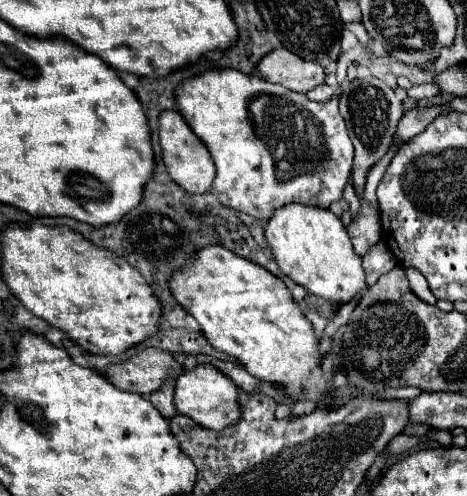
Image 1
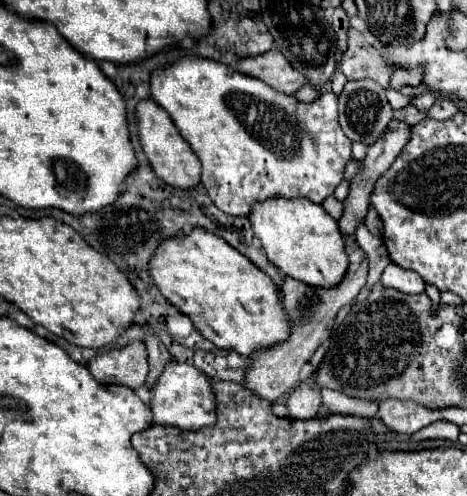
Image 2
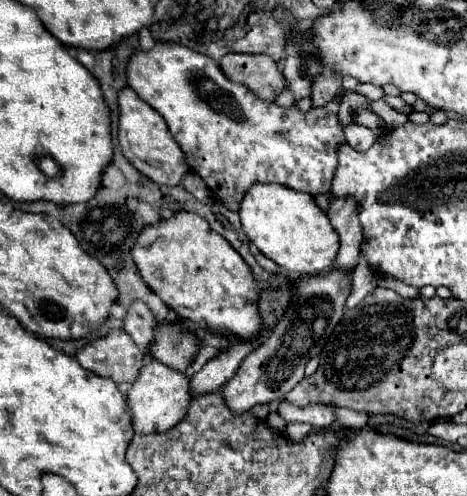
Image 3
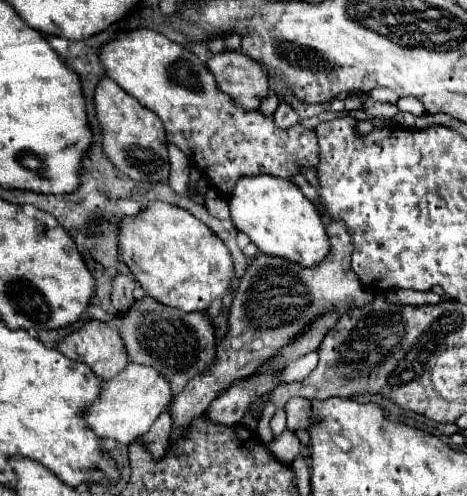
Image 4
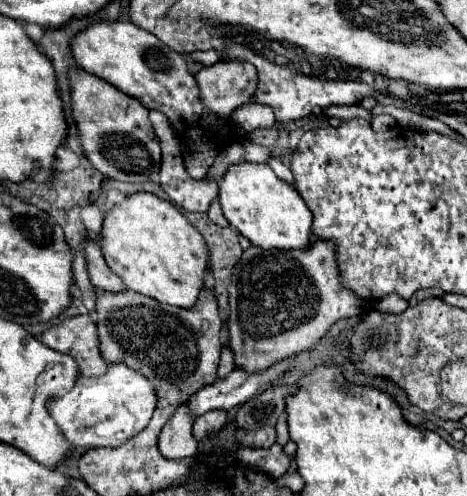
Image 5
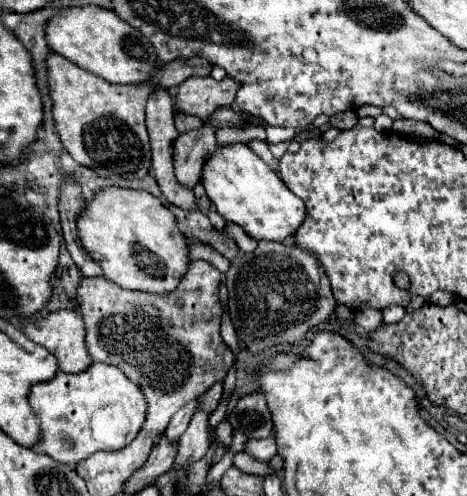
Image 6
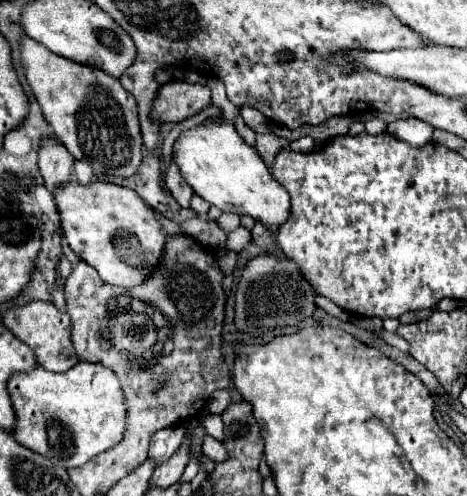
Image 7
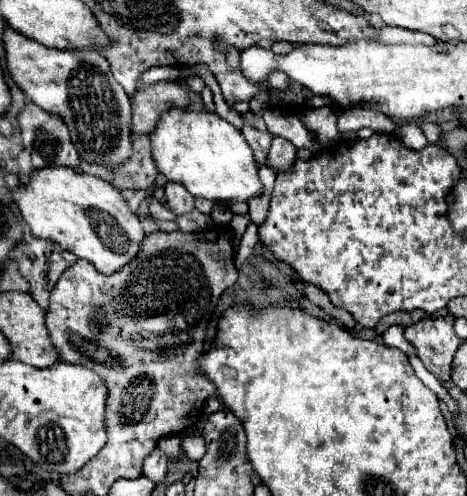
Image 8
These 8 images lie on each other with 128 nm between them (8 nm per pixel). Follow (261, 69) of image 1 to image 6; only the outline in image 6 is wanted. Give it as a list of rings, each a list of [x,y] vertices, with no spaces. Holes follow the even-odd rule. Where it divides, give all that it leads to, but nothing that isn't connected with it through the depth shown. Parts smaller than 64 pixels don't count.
[[[192,76],[176,88],[174,106],[176,112],[206,118],[220,106],[232,106],[236,98],[238,82],[232,78],[224,78],[216,82],[212,76],[198,78]]]

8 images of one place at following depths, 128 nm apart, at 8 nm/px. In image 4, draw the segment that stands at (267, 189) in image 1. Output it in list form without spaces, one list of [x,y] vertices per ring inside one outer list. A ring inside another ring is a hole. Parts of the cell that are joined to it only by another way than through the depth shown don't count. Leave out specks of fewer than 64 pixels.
[[[136,28],[116,34],[116,38],[100,46],[98,60],[108,78],[162,120],[168,142],[176,144],[202,174],[214,182],[224,198],[230,196],[240,176],[264,172],[288,180],[298,172],[300,164],[316,166],[318,162],[314,130],[302,124],[280,130],[272,118],[262,116],[258,110],[244,112],[236,108],[232,100],[218,90],[206,64],[188,48],[168,40],[156,30]]]

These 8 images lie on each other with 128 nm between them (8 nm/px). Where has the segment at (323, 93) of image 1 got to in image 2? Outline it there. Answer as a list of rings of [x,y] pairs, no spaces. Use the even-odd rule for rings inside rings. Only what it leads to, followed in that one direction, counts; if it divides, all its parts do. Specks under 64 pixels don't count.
[[[306,84],[306,86],[302,86],[302,88],[294,94],[294,98],[300,100],[300,102],[312,102],[312,100],[318,98],[318,92],[316,92],[316,88],[312,88],[310,84]]]

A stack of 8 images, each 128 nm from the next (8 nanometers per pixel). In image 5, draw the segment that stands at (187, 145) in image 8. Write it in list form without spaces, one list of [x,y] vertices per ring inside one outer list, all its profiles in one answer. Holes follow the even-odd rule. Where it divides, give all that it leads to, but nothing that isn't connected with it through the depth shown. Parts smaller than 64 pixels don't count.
[[[230,164],[218,184],[218,200],[230,226],[260,248],[306,248],[310,244],[312,212],[296,188],[280,180],[268,164]]]

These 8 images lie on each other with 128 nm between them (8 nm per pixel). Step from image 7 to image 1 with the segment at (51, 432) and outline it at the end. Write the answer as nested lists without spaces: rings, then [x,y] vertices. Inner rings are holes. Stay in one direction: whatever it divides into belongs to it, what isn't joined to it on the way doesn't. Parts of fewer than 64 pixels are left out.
[[[198,364],[192,370],[184,370],[176,378],[176,386],[174,386],[176,414],[192,418],[202,428],[222,430],[222,428],[226,428],[228,424],[234,424],[240,418],[238,392],[240,392],[240,388],[230,378],[226,378],[222,372],[218,372],[214,366]]]

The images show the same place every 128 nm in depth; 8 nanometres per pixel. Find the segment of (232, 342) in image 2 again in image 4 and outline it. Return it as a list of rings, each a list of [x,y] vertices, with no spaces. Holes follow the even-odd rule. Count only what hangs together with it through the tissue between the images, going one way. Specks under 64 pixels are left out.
[[[148,202],[146,208],[142,208],[136,216],[128,216],[120,222],[118,244],[122,260],[134,274],[136,282],[150,298],[158,300],[160,304],[178,308],[182,312],[204,312],[214,298],[224,298],[230,290],[234,266],[228,248],[212,230],[208,230],[208,226],[204,226],[184,208],[178,208],[168,202]]]

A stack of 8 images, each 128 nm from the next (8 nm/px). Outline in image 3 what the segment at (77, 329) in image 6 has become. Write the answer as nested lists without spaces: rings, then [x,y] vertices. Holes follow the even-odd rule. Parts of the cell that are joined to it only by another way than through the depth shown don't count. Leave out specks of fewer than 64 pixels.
[[[110,330],[106,336],[90,340],[88,344],[84,344],[76,352],[76,360],[82,368],[86,368],[98,376],[110,378],[116,384],[130,384],[144,364],[144,354],[140,352],[140,348],[134,344],[134,340],[124,330]]]

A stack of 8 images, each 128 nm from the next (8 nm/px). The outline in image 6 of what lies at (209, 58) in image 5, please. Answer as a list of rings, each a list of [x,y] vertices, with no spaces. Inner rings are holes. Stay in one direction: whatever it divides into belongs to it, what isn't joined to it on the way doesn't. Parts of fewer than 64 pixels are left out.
[[[50,52],[46,58],[46,78],[60,142],[78,164],[94,170],[102,178],[142,178],[150,172],[150,142],[144,124],[148,96],[158,86],[172,90],[190,76],[208,76],[212,67],[202,58],[172,62],[158,70],[146,84],[122,86],[106,82],[104,78],[72,64],[64,56]]]

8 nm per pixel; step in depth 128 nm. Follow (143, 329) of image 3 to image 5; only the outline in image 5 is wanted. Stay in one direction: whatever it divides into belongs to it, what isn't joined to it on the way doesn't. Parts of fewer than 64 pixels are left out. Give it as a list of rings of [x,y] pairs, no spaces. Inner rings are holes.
[[[84,238],[82,240],[82,248],[84,248],[84,254],[86,254],[86,268],[88,268],[88,276],[90,276],[90,282],[100,288],[100,290],[110,290],[110,292],[120,292],[120,290],[126,290],[122,280],[118,276],[114,276],[112,270],[108,270],[106,262],[104,262],[104,256],[98,248],[96,242],[92,242],[90,238]]]

